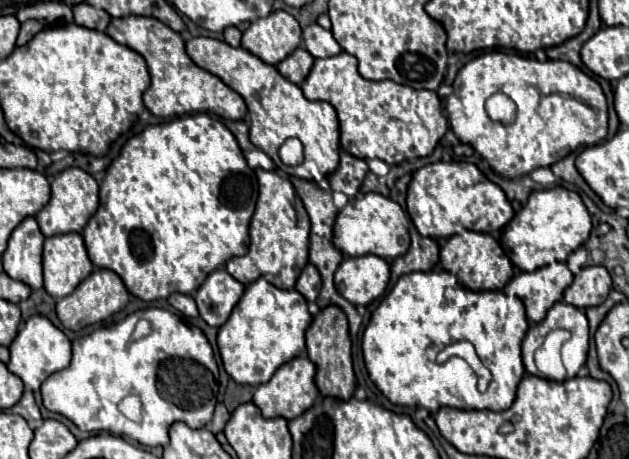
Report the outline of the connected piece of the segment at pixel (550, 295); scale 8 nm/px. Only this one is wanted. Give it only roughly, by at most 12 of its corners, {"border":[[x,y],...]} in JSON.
{"border":[[565,263],[515,273],[507,295],[539,323],[561,301],[573,273]]}

